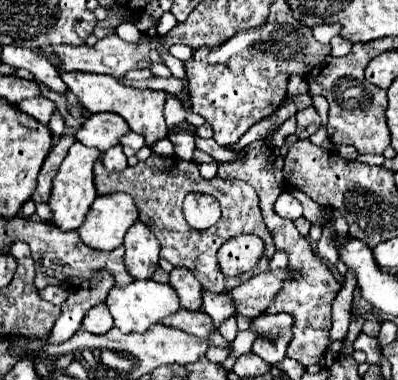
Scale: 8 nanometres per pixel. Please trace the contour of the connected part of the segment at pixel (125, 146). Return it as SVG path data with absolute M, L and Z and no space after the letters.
M128 132L120 138L120 146L126 156L134 156L144 146L144 136L140 136L136 132Z

